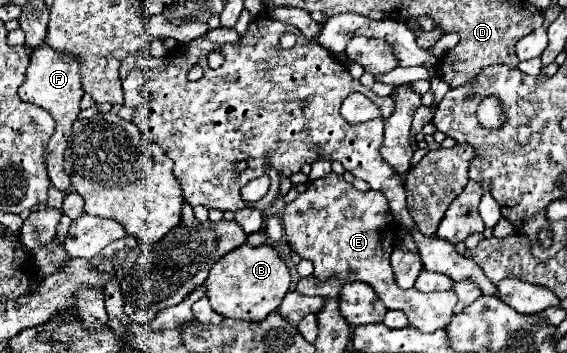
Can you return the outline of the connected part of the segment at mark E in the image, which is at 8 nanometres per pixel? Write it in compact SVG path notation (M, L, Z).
M330 172L310 182L308 190L286 206L282 226L290 248L314 264L314 276L318 280L336 276L340 282L366 282L388 310L402 310L410 326L422 332L436 332L448 326L448 318L458 302L454 290L424 294L418 290L402 290L394 280L390 254L398 240L398 224L384 194L374 190L358 192L342 176Z

